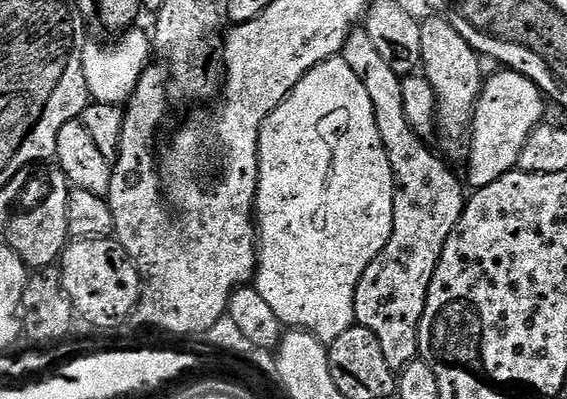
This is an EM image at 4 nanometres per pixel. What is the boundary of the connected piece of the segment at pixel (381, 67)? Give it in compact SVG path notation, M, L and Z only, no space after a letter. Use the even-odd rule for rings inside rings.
M354 29L349 32L347 41L341 47L339 58L343 61L347 61L347 65L351 65L351 69L355 69L355 77L359 77L359 81L363 81L364 87L367 88L367 93L371 96L371 109L375 109L375 125L379 125L379 137L383 137L383 149L387 149L387 161L391 161L391 169L393 170L393 228L391 229L391 237L387 241L387 245L383 245L379 257L375 257L371 261L371 265L367 265L367 269L355 289L355 320L360 326L371 329L371 333L375 333L375 337L379 337L379 345L383 345L383 357L387 360L387 365L391 365L391 369L394 373L399 373L407 365L411 365L413 359L418 358L419 325L423 317L423 309L427 305L427 293L431 285L431 277L435 277L435 269L439 265L439 257L443 253L443 245L447 245L447 237L451 237L451 229L455 229L455 225L463 213L467 202L467 187L463 182L462 176L460 179L460 177L429 148L426 140L417 135L415 129L411 129L411 121L407 121L407 112L403 109L402 76L397 75L395 69L391 69L391 65L387 65L387 61L383 61L383 56L376 51L371 37L364 29Z

